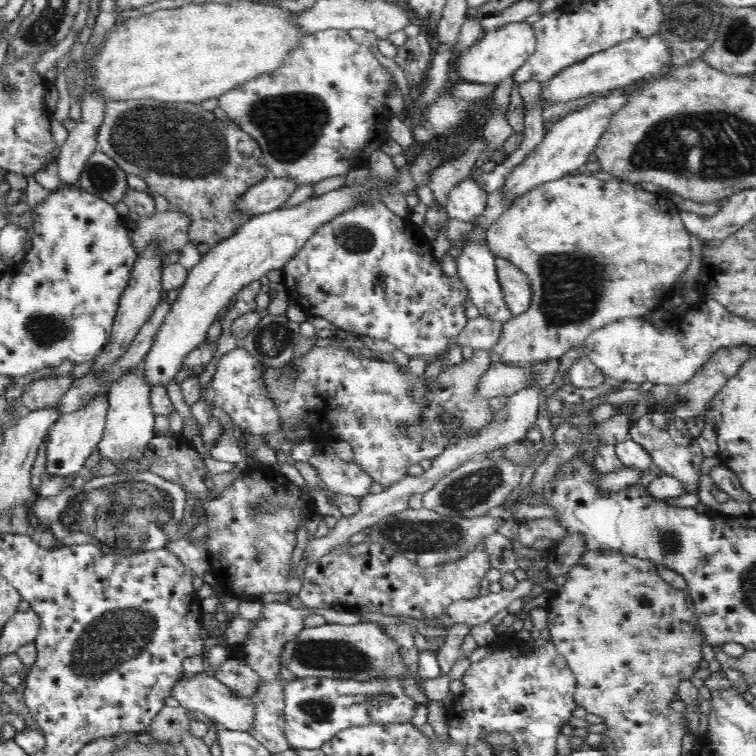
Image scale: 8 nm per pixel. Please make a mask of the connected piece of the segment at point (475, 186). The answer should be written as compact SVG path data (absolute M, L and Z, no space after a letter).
M470 176L452 188L444 207L448 218L473 224L486 208L487 199L487 192Z

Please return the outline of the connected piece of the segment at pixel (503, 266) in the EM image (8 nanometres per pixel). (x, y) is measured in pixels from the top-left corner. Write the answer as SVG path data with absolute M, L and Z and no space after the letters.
M496 257L495 264L505 301L513 316L525 313L533 301L533 287L528 276L504 258Z

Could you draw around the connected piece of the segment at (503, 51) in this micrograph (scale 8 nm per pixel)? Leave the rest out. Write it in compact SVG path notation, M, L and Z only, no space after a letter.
M526 20L501 26L483 33L469 48L468 52L458 52L450 63L452 80L497 84L510 78L535 53L534 29Z

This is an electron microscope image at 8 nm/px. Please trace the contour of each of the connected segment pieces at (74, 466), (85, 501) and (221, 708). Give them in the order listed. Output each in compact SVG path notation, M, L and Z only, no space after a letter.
M96 396L92 402L88 402L80 410L62 415L57 423L50 427L46 442L45 471L51 480L64 480L66 476L72 476L82 470L88 456L102 440L108 406L107 398Z
M147 471L116 473L83 481L80 489L74 486L66 487L52 498L38 496L37 501L31 506L31 512L36 523L48 526L55 543L60 542L64 546L90 543L98 546L104 553L125 557L126 547L132 548L133 554L138 554L164 548L172 537L176 537L175 526L182 522L184 504L186 504L185 493L183 484L175 480L166 480L154 473Z
M205 672L189 679L181 679L173 688L173 697L179 701L180 706L187 710L202 712L221 723L227 730L248 734L254 732L257 706L254 704L253 695L237 694L237 691L230 690L226 684Z

